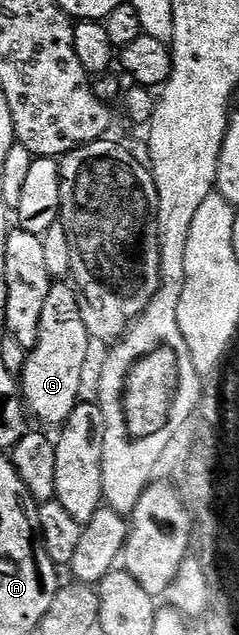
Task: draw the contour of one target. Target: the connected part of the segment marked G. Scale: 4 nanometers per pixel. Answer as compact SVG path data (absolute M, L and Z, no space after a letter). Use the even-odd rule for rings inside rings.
M65 281L54 282L40 314L37 343L26 356L19 377L21 397L28 409L47 425L62 426L69 419L82 396L82 369L91 336L82 317L80 296Z

